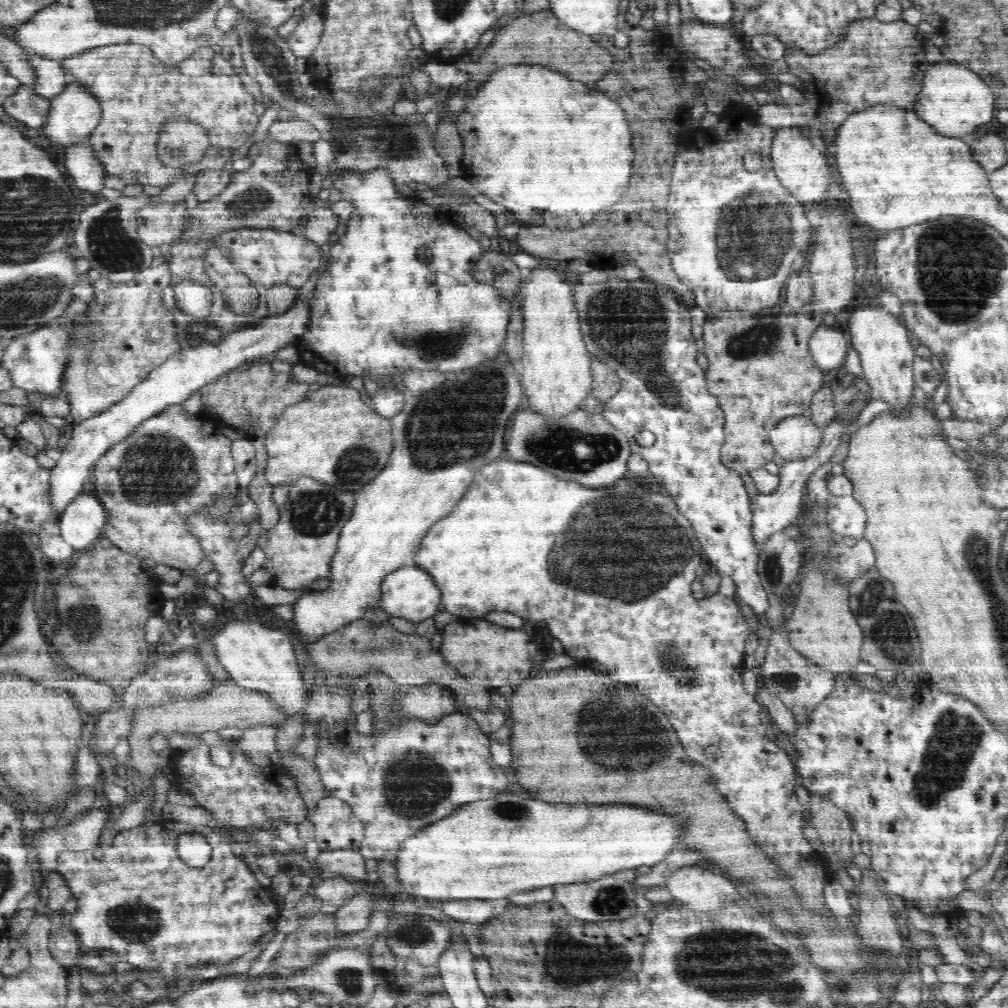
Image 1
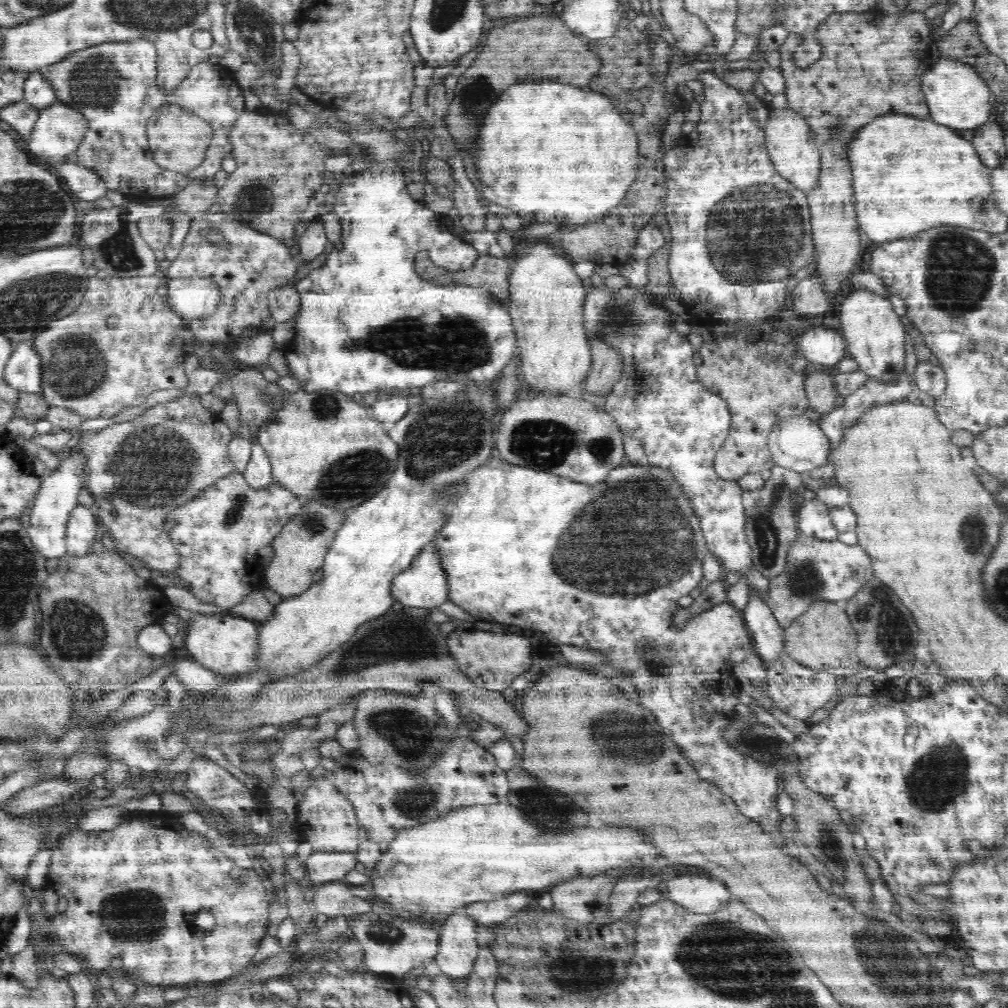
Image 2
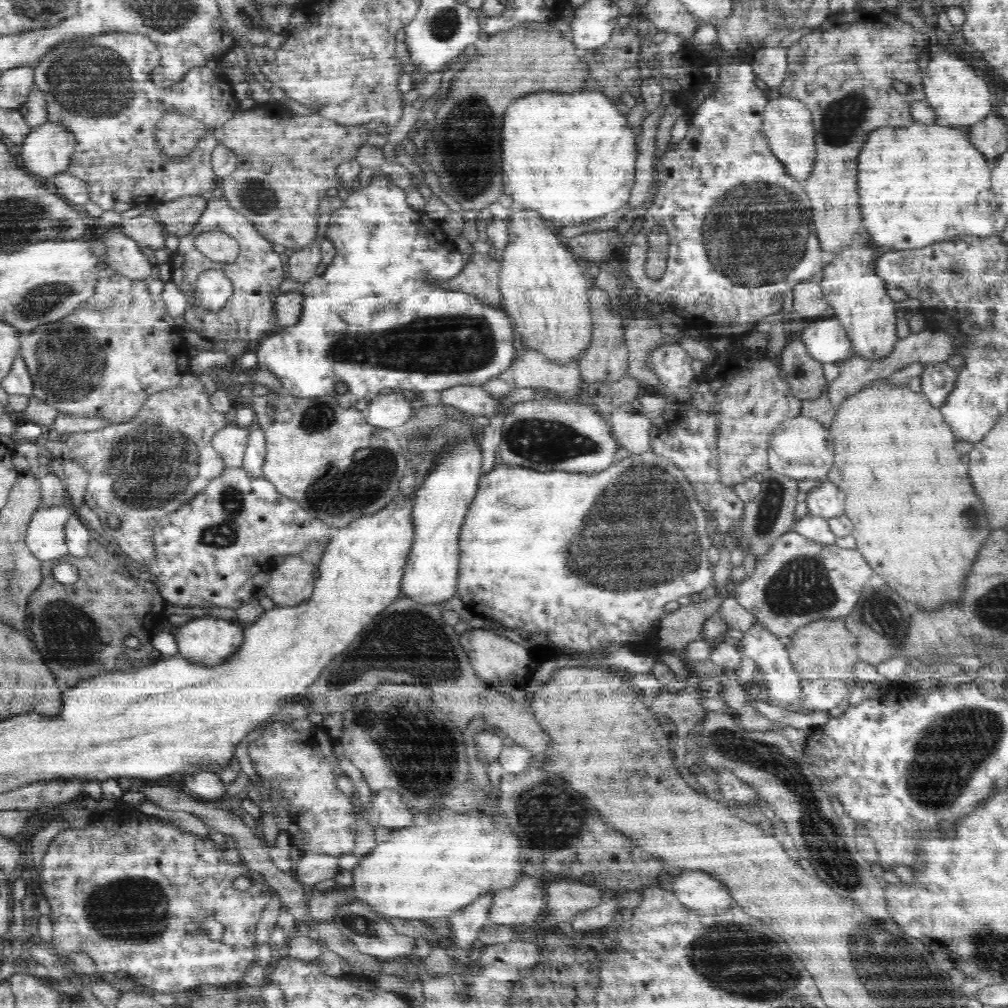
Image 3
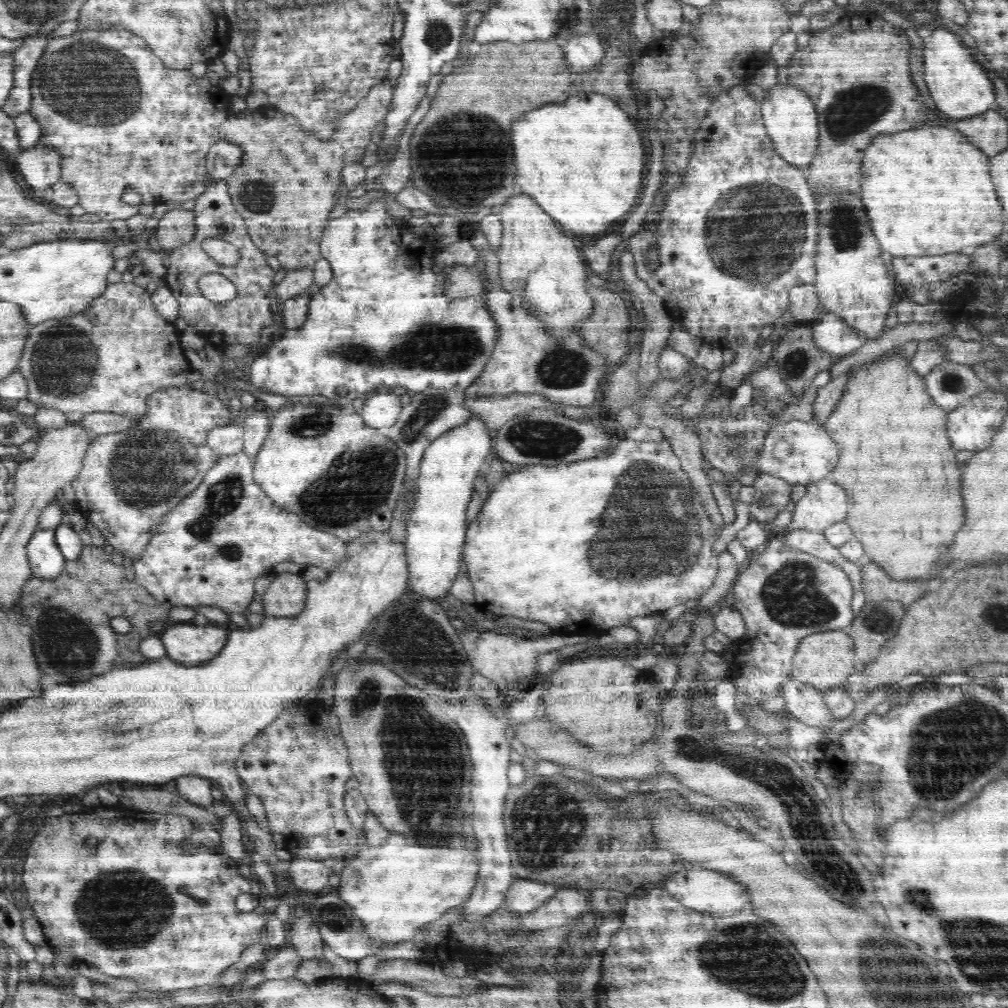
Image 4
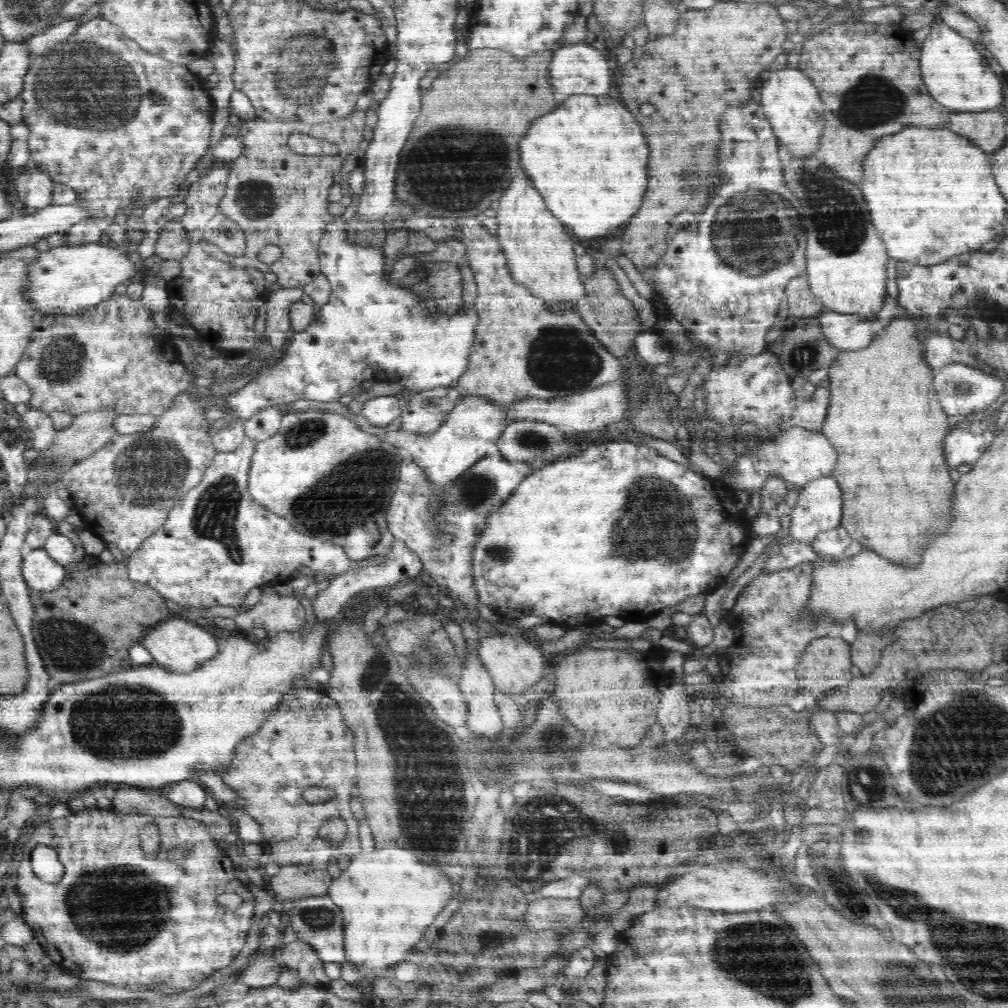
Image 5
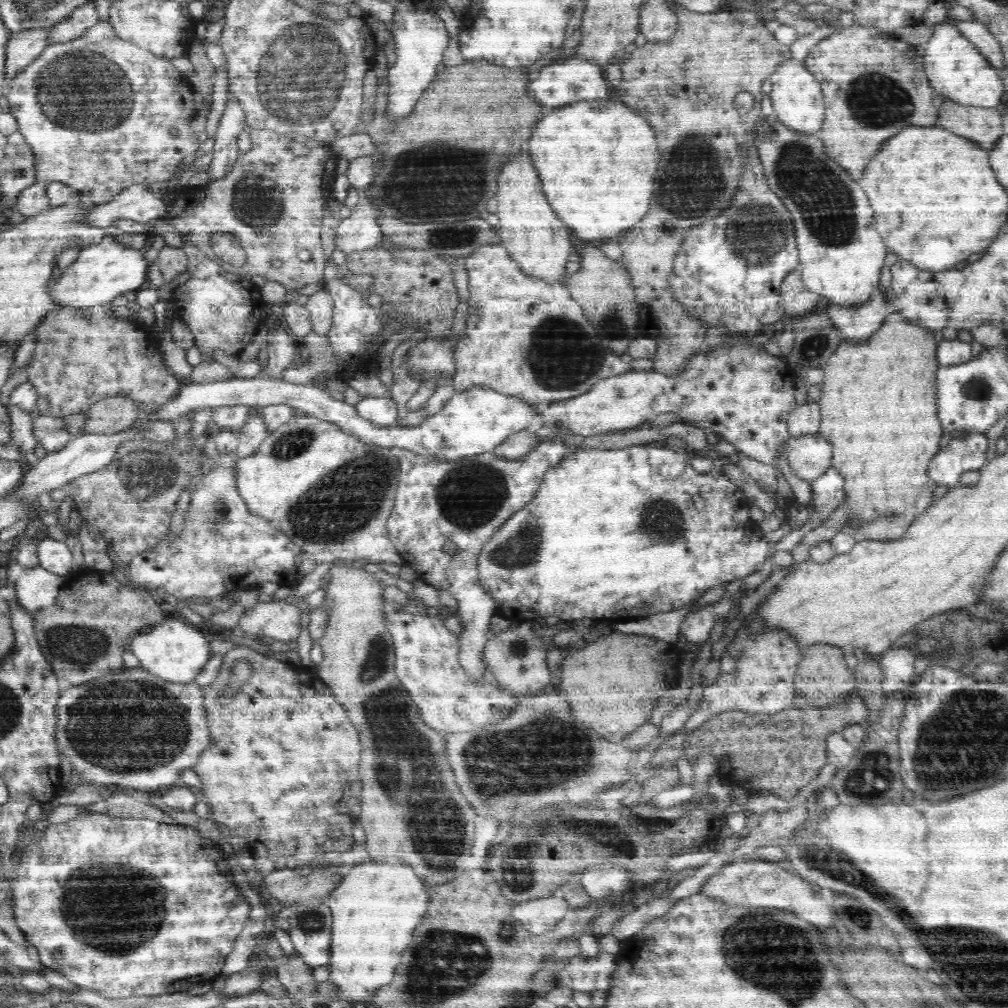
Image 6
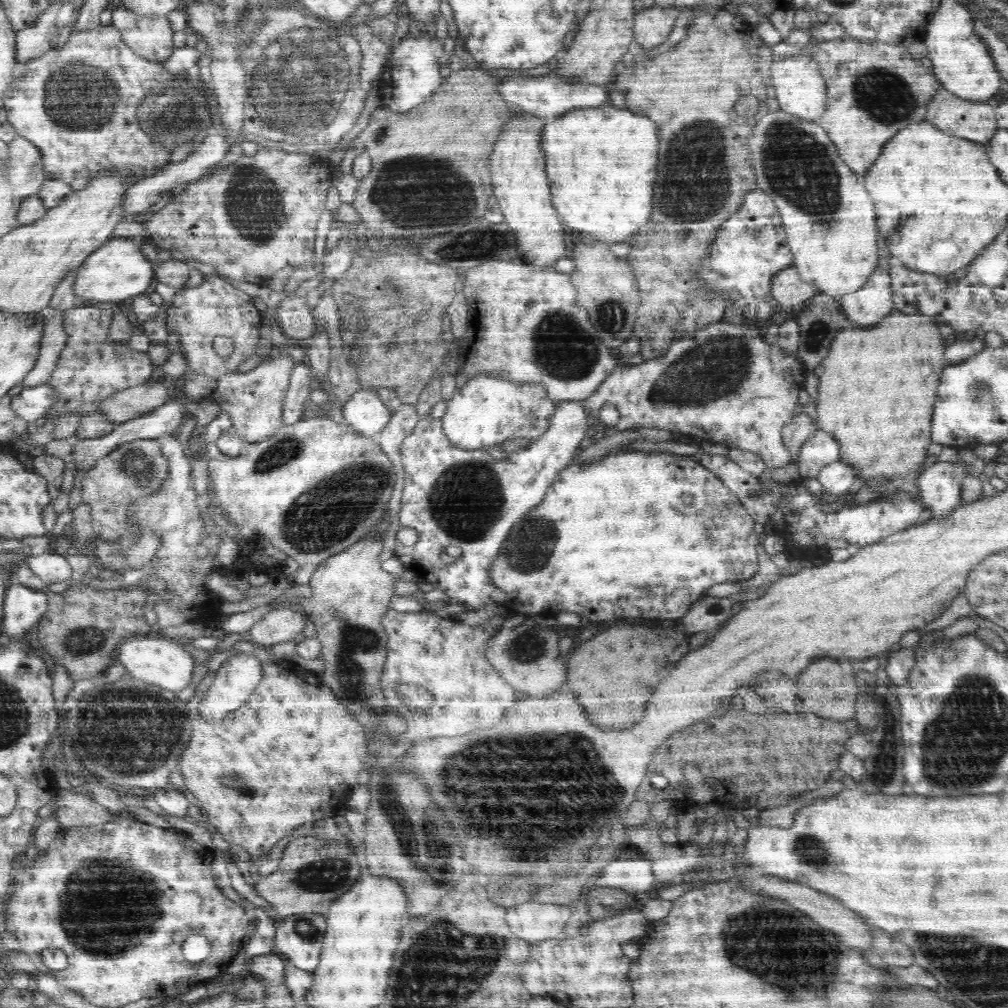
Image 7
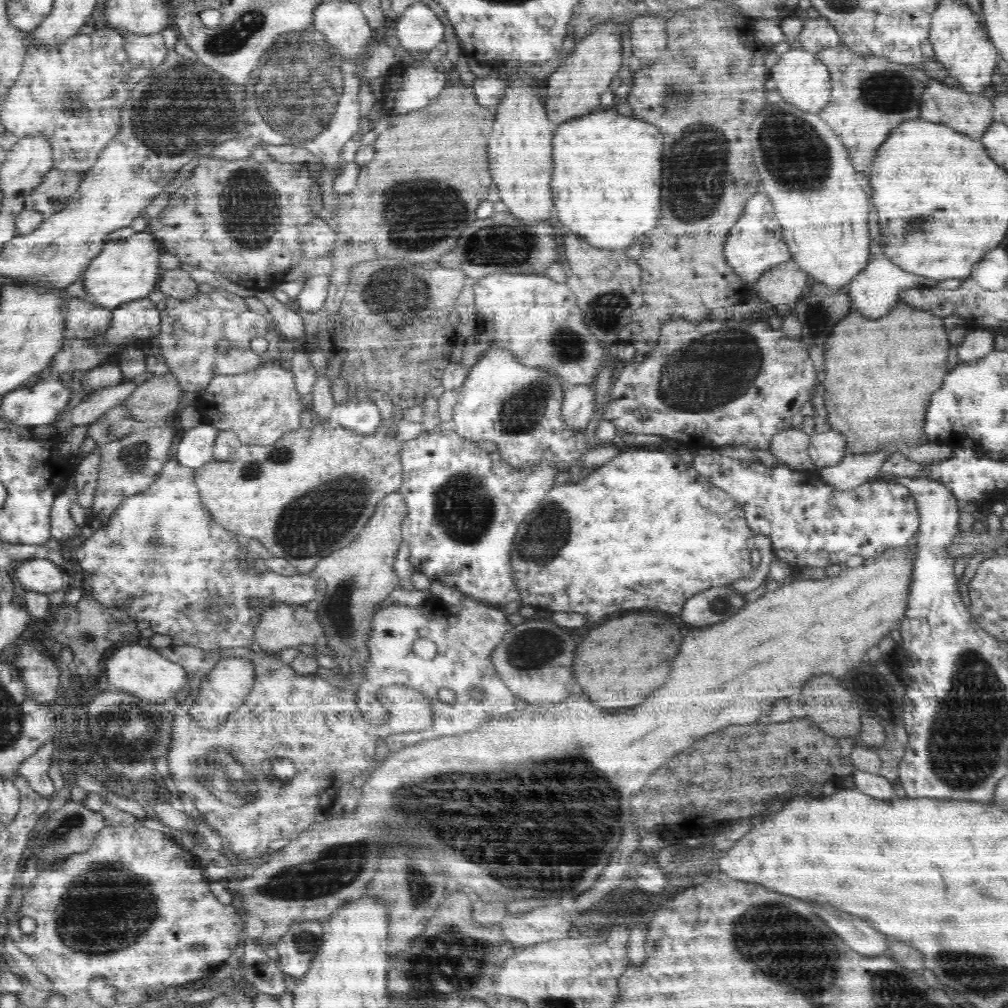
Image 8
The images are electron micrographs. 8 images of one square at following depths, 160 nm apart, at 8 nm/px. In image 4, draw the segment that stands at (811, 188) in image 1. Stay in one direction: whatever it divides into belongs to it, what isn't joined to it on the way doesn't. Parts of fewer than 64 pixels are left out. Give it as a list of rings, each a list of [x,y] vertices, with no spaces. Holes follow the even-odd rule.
[[[788,83],[769,87],[765,89],[764,99],[761,101],[761,115],[776,152],[786,162],[807,171],[816,158],[819,142],[818,115],[808,94]]]

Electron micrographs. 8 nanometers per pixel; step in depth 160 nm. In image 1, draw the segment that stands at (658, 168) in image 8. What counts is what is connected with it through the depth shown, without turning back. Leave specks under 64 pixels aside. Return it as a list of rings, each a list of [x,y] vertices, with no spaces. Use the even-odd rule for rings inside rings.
[[[506,66],[490,76],[490,80],[476,89],[472,98],[466,97],[468,106],[464,104],[464,111],[454,116],[454,123],[457,126],[460,138],[462,139],[462,153],[464,156],[460,162],[462,176],[472,183],[472,186],[480,193],[504,206],[507,213],[514,214],[520,212],[522,218],[526,218],[526,212],[540,212],[548,218],[554,218],[554,228],[558,230],[574,230],[582,228],[584,224],[592,222],[592,218],[602,210],[612,204],[616,204],[622,198],[628,182],[632,178],[632,160],[634,160],[634,150],[632,150],[632,131],[626,118],[623,108],[610,97],[607,97],[600,91],[594,92],[594,89],[586,88],[586,84],[568,80],[564,74],[560,74],[558,69],[542,68],[542,66]]]

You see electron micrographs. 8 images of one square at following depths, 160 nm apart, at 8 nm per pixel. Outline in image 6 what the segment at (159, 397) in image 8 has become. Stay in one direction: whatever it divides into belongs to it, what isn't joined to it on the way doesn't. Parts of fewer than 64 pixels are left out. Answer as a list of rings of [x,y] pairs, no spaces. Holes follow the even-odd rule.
[[[111,396],[95,402],[85,413],[84,434],[116,434],[140,418],[138,403],[126,396]]]

